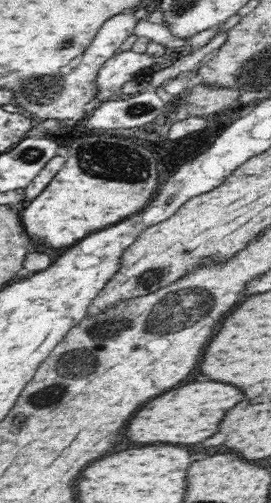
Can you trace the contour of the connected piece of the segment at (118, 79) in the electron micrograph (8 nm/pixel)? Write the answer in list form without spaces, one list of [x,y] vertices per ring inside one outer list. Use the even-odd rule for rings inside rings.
[[[118,52],[106,60],[98,70],[98,74],[94,78],[96,92],[104,93],[109,90],[113,94],[122,96],[121,89],[124,84],[132,78],[138,77],[138,74],[143,70],[151,72],[162,70],[174,61],[175,58],[169,54],[155,57],[148,53]]]

